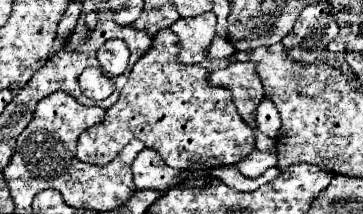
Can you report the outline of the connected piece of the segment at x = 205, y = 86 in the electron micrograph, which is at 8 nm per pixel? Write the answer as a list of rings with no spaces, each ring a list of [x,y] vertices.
[[[166,28],[156,34],[154,46],[134,64],[128,82],[114,106],[106,110],[106,120],[88,128],[78,138],[78,158],[88,164],[108,164],[130,142],[142,140],[154,148],[162,160],[176,170],[206,170],[238,164],[256,148],[252,128],[240,120],[228,88],[208,84],[208,70],[184,66],[176,60],[178,38]]]

